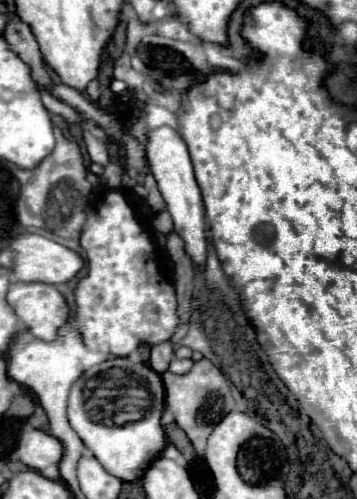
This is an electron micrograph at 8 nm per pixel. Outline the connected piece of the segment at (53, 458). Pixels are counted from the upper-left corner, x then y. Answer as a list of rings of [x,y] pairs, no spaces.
[[[24,430],[18,444],[18,458],[36,470],[44,470],[50,464],[58,464],[62,458],[62,442],[42,430]]]

